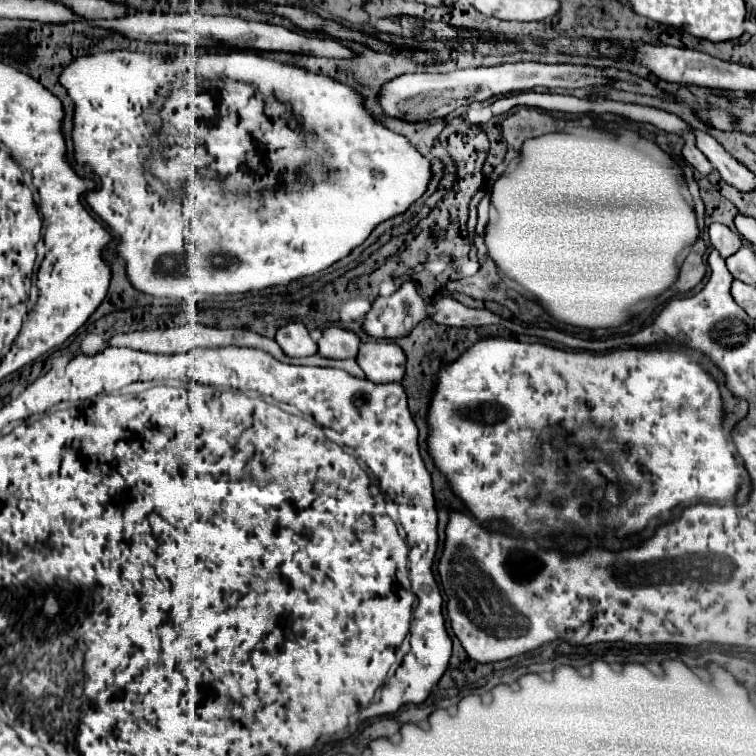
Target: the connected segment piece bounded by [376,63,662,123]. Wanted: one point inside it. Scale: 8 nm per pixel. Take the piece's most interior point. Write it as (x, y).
(421, 96)

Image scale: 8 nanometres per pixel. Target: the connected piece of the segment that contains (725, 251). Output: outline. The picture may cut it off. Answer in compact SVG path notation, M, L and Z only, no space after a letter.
M712 223L710 225L710 241L712 241L714 249L720 251L720 255L724 259L734 255L742 247L740 235L736 231L732 231L730 227L722 225L722 223Z

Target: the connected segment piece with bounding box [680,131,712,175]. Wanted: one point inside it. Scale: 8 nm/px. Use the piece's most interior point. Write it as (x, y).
(690, 152)

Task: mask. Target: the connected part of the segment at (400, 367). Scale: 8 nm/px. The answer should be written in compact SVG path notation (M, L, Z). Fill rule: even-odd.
M368 341L360 345L356 361L366 373L366 379L390 383L402 381L406 355L402 355L402 349L392 341Z

